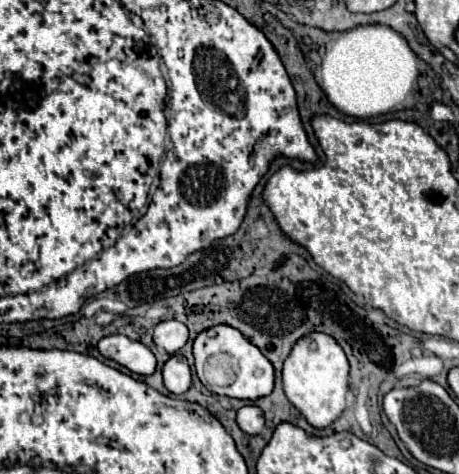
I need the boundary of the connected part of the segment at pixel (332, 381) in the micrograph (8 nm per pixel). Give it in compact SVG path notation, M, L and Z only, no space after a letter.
M312 331L300 337L282 367L282 385L290 403L314 425L328 427L346 409L350 363L344 349L322 331Z

